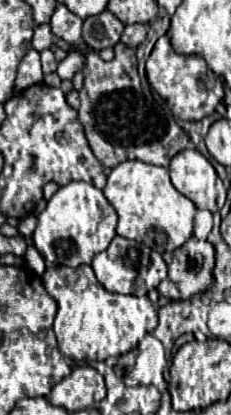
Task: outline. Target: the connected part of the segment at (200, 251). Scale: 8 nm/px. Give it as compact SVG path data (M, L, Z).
M196 236L174 252L166 252L168 278L158 286L160 296L168 300L188 300L194 294L206 292L214 284L214 260L214 246Z

